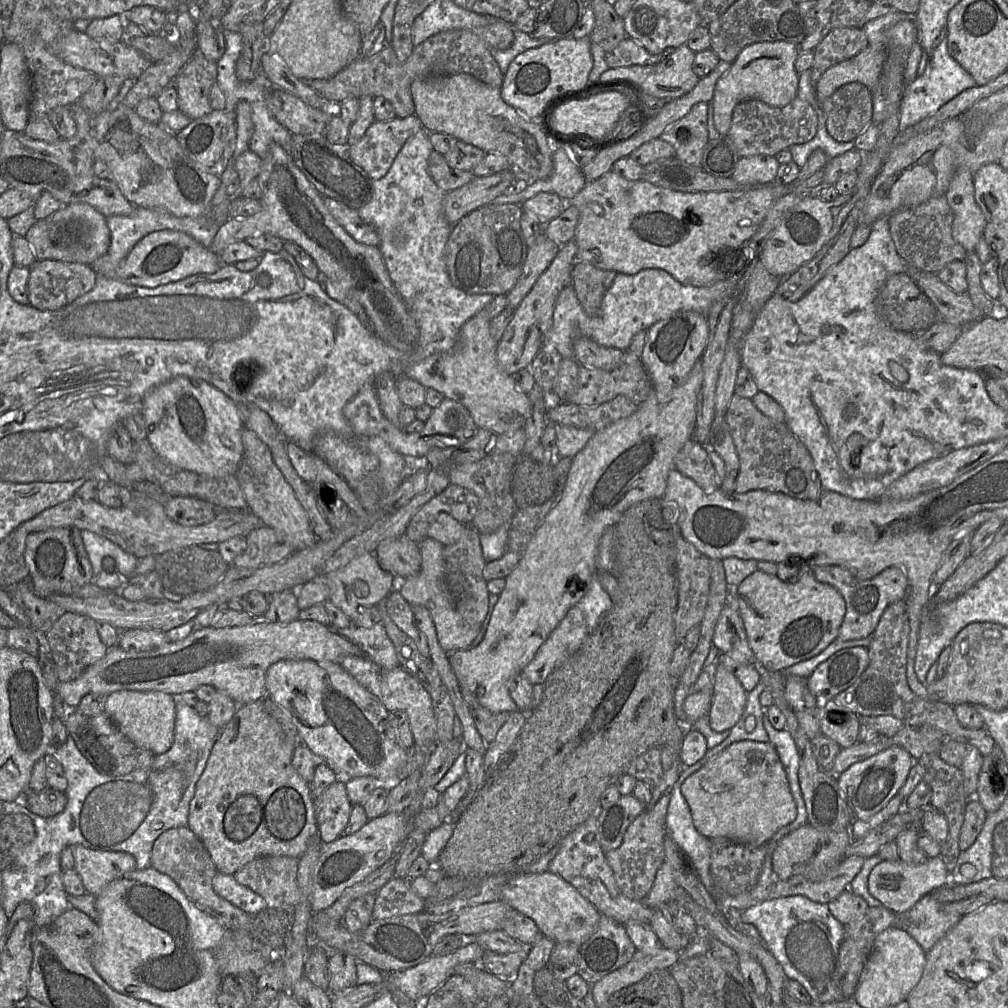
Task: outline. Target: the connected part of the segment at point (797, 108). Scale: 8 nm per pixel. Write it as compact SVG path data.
M798 96L782 107L770 106L758 99L747 99L735 106L727 135L740 157L775 156L794 144L810 141L817 132L817 124L817 115L812 106Z

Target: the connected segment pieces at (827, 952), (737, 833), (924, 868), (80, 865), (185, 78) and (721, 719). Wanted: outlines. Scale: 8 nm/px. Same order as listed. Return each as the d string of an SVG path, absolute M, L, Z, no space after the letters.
M803 895L767 899L742 911L741 919L756 927L762 943L780 963L786 977L805 988L812 1004L822 1005L843 999L839 948L845 926L832 915L827 903L812 901Z
M742 740L732 743L691 774L683 782L681 790L689 805L695 828L707 838L725 837L750 846L761 846L779 828L791 823L796 817L796 806L784 766L770 742Z
M940 856L928 858L926 862L919 865L911 865L899 859L878 863L869 874L868 890L886 908L896 914L903 914L909 911L922 897L944 887L949 882L949 872Z
M81 845L70 847L75 871L88 894L97 896L109 883L136 869L136 860L129 853L94 850Z
M196 52L174 78L178 110L191 120L211 113L209 93L216 81L216 63L206 59L202 52Z
M722 665L715 666L710 727L722 732L730 730L740 719L747 701L747 692L739 680Z

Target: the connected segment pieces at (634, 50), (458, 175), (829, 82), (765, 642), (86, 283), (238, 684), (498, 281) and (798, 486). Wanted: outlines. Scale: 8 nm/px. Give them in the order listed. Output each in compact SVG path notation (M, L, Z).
M626 37L612 51L606 52L605 60L610 68L649 65L660 62L675 49L668 47L661 53L652 54L633 39Z
M434 150L428 159L428 170L437 186L446 193L464 186L475 177L472 171L451 168L444 155Z
M870 44L856 56L828 68L815 86L818 102L830 97L840 87L859 82L873 95L882 74L885 62L885 49Z
M757 569L735 587L735 595L755 661L760 668L775 672L783 672L788 667L822 652L837 638L846 612L845 601L839 591L817 581L811 570L795 583L788 583L780 580L776 575Z
M38 260L29 268L27 283L29 305L41 311L56 311L91 291L97 274L91 266L82 263L64 263L57 260Z
M299 617L290 622L265 622L235 626L228 628L214 628L212 626L196 628L186 638L168 642L160 647L144 652L127 652L118 646L108 649L106 655L89 666L79 677L68 682L60 682L56 695L68 709L77 708L82 698L87 694L108 696L121 690L139 692L164 692L181 695L195 691L202 685L212 685L217 691L227 694L238 705L245 705L267 696L266 672L274 663L283 659L312 659L316 661L331 661L340 663L346 656L367 657L376 664L393 669L399 666L398 657L393 642L387 635L382 622L370 628L358 627L353 623L348 627L339 628L332 624L323 625L315 620L303 620Z
M518 204L483 205L462 217L452 230L444 250L451 283L467 294L507 295L521 276L527 243L521 229L523 209Z
M736 394L731 398L726 419L740 461L736 493L766 490L800 500L817 500L820 497L824 490L813 458L786 422L778 422L765 416L752 399Z

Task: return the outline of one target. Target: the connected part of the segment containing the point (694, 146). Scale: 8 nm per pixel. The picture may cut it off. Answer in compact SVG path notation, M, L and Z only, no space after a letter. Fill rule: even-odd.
M708 102L695 104L680 120L668 125L660 139L671 144L675 157L694 166L701 166L708 138Z

